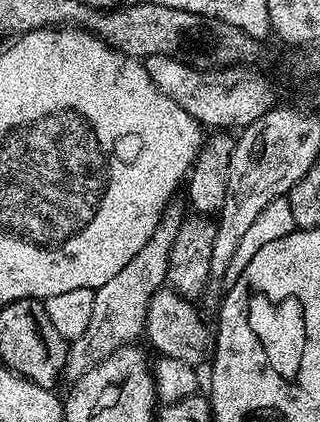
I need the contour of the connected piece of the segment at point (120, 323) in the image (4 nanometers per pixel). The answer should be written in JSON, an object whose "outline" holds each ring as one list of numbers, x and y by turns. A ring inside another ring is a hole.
{"outline":[[174,199,164,208,158,227,154,227,154,235,146,239,146,247,110,279,110,283,102,283,94,295,94,312,90,315,90,324,78,339,70,342,68,358,64,361,62,370,65,378,74,383,86,371,90,371,102,359,106,359,114,351,124,345,131,345,137,340,136,336,144,333,144,320,148,314,148,304,153,295,167,282,167,267,170,263,171,248,174,247,175,236,186,218,186,205,183,200]]}

